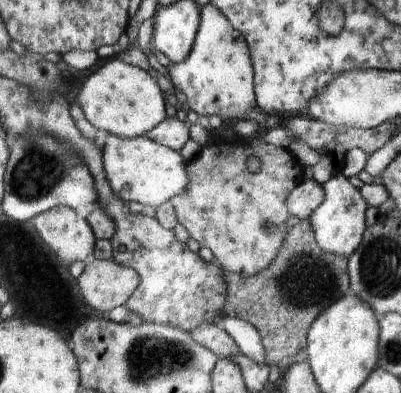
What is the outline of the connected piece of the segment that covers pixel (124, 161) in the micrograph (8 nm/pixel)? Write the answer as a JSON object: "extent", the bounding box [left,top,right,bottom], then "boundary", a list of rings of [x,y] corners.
{"extent":[101,134,188,208],"boundary":[[[103,134],[103,138],[106,139],[101,149],[103,171],[112,194],[117,199],[156,208],[185,192],[188,186],[186,162],[178,151],[159,145],[145,136],[124,138]]]}

